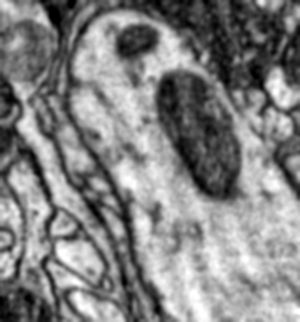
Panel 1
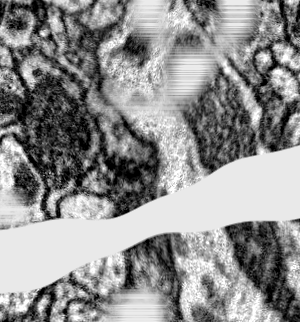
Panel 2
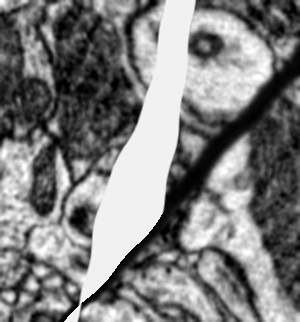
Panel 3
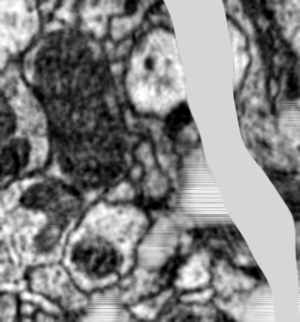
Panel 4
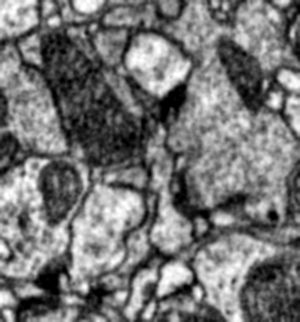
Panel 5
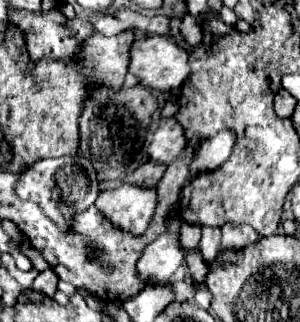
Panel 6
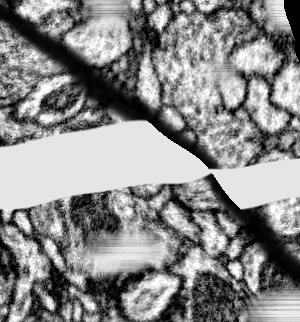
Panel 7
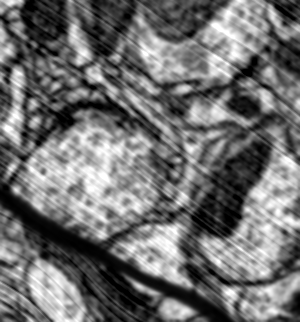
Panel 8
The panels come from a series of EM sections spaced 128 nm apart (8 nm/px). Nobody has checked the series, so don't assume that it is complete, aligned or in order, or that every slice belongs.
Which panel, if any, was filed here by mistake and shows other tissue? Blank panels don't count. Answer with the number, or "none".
8

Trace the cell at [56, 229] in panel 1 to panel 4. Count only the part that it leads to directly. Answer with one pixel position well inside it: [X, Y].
[125, 192]

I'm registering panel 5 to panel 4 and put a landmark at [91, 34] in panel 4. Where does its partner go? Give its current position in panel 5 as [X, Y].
[81, 36]

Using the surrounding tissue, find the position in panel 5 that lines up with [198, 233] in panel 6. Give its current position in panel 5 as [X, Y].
[198, 223]

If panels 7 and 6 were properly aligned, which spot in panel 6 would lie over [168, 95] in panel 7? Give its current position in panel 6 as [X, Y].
[229, 110]

